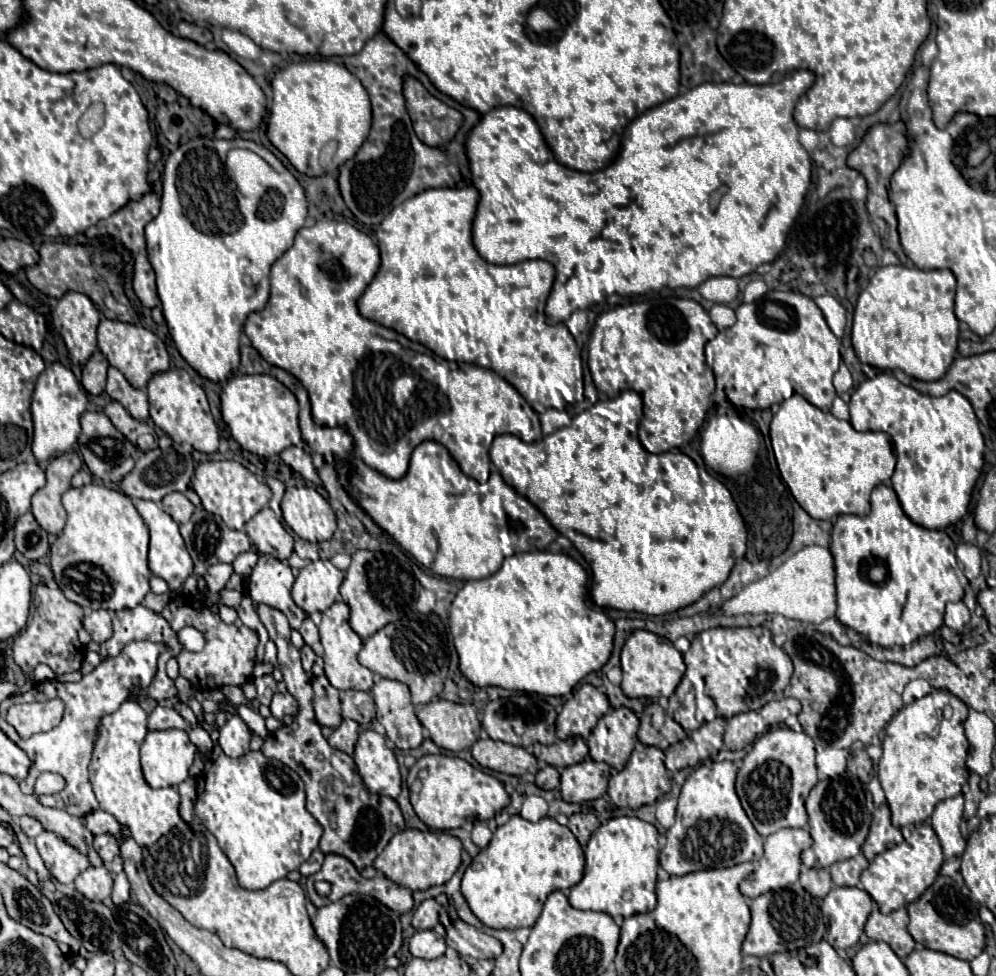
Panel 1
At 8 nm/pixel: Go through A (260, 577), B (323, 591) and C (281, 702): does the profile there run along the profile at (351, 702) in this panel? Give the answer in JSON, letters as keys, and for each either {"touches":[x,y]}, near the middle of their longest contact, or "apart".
{"A":"apart","B":"apart","C":"apart"}

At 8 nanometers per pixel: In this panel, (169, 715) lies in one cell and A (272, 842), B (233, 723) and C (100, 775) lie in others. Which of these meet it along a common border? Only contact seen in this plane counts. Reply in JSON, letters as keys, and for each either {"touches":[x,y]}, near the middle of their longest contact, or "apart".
{"A":"apart","B":"apart","C":{"touches":[147,720]}}

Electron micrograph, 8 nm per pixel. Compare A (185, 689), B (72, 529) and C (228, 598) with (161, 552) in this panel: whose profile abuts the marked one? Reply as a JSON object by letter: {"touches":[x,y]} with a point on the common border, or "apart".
{"A":"apart","B":{"touches":[148,534]},"C":"apart"}

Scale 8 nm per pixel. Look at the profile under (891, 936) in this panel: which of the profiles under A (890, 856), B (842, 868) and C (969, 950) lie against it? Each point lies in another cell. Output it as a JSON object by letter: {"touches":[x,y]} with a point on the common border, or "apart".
{"A":{"touches":[890,911]},"B":"apart","C":{"touches":[907,928]}}

